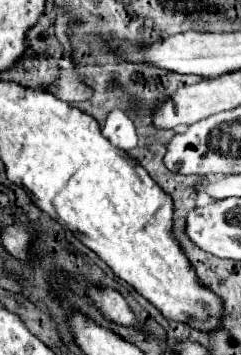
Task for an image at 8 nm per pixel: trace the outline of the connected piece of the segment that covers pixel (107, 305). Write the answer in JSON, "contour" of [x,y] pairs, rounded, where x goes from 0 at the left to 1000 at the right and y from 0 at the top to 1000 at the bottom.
{"contour":[[[369,814],[369,831],[394,842],[402,865],[436,887],[436,899],[477,904],[494,915],[577,915],[535,859],[502,837],[494,820],[469,814]]]}

